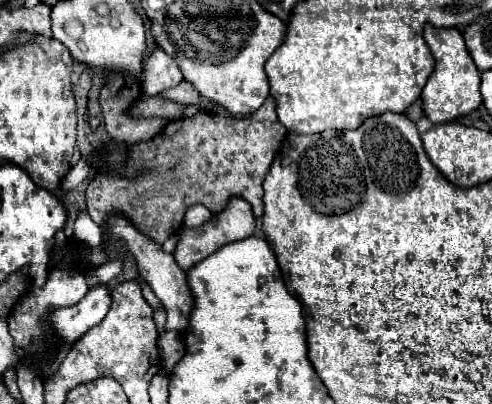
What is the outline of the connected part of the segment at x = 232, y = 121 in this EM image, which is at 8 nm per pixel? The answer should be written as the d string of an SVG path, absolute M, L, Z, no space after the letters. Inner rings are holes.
M267 98L257 112L243 118L197 112L191 118L169 122L163 132L149 142L131 146L123 164L117 164L113 170L97 172L89 182L85 192L87 212L93 222L103 228L103 242L101 246L91 248L73 238L79 260L83 260L85 266L101 266L109 260L107 246L115 242L107 228L107 218L111 214L125 216L139 232L145 232L145 236L155 240L159 246L177 234L183 224L185 208L193 204L203 204L217 214L231 198L239 196L251 204L255 218L263 216L261 182L277 150L281 148L285 134L287 128L283 128L283 124L277 120L273 98Z

